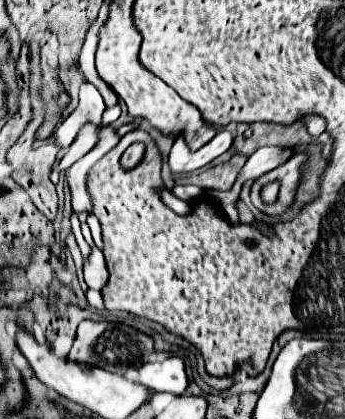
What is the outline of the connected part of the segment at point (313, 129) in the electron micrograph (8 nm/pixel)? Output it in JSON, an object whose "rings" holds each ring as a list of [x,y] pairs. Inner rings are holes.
{"rings":[[[306,115],[306,117],[302,117],[302,121],[306,123],[310,137],[318,137],[318,135],[320,135],[320,133],[324,133],[324,129],[326,129],[326,125],[324,125],[324,119],[322,119],[322,117]]]}

